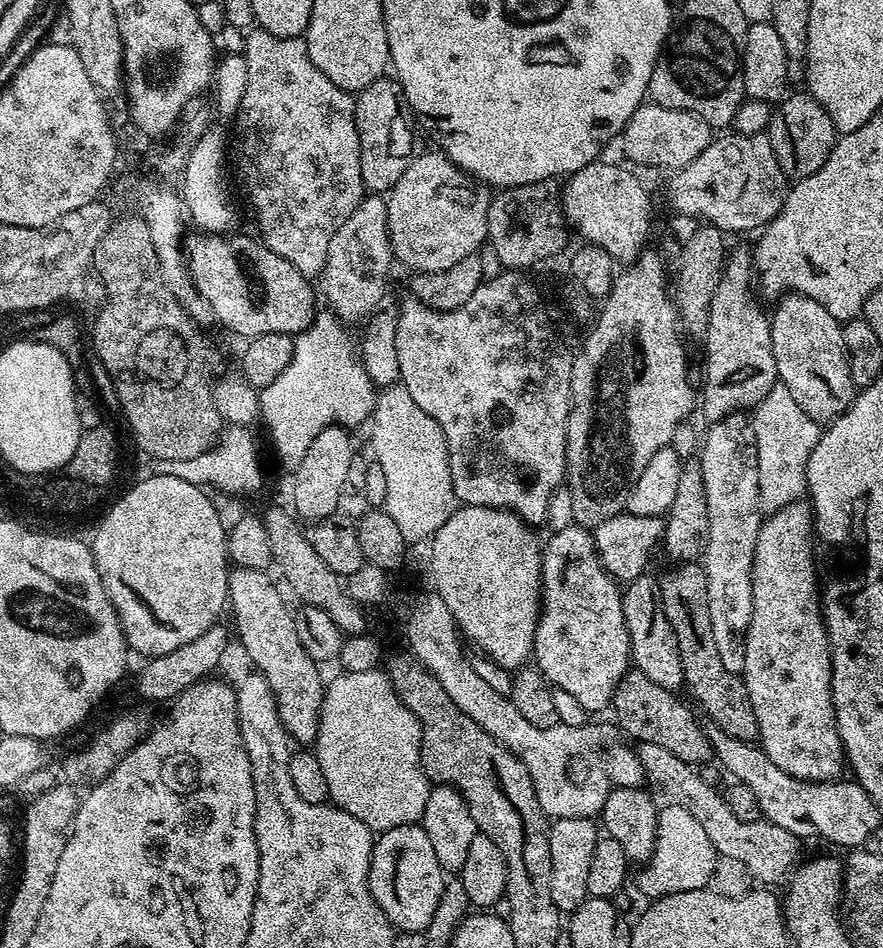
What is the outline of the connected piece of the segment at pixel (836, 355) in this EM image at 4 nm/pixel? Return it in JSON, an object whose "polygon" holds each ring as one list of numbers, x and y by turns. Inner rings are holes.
{"polygon":[[800,293,781,297,776,307,779,309,772,314,770,323,777,377,812,421,827,425,856,397,843,325,820,303]]}

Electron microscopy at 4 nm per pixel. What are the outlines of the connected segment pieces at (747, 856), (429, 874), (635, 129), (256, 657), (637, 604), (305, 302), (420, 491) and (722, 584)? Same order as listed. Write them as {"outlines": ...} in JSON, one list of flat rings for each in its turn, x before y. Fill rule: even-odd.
{"outlines":[[[716,788,706,794,704,808,691,808,690,814,693,814,694,818,698,819,698,824,705,830,707,838,710,839,719,857,735,858,738,862,742,862,759,883,760,881,766,883,763,885,774,886,772,884,780,881,783,877,785,879,789,875,790,869,797,863,796,856,800,842,792,832,783,830,780,826,774,826,773,823,763,818,754,822,742,822,742,818,735,817,733,810,728,804,727,797]],[[419,823,391,828,375,837,368,889,393,929,402,932,424,932,428,929,434,910,438,910,438,898,442,898,445,879,445,870,438,864,426,830]],[[651,102,641,104,640,109,628,120,624,128,625,148,628,148,628,162,635,164,653,164,656,168,675,170,685,168,714,139,714,129,698,114,686,110,663,108]],[[233,567,228,573,227,607,232,608,232,620,236,623,234,636,239,647,250,654,254,666,264,675,276,699,280,721,284,723,289,737,297,745,308,746,315,741,320,725,320,707,324,701,325,677,320,677,317,661,306,654,302,642,298,642,296,621,288,613,280,592,267,571]],[[651,574,640,576,623,589,622,599,630,660,635,671,646,674,646,678,650,678,650,682,654,682,662,690,676,690,676,687,681,687,684,684,682,658,678,654,678,638,674,638,674,629,670,627,670,622,666,622,660,580]],[[196,234,189,235,186,240,186,259,188,272,193,286,200,292,217,321,224,323,232,332,243,338,261,336,262,334,278,334,286,332,299,334,312,322,318,311,316,296,312,293,309,277,302,275,286,258,278,258,259,239,251,240,248,236,237,234]],[[393,384,393,388,377,395,370,417,372,448,384,475,383,507,398,522,398,530,402,530,405,541,427,541,458,507,450,478,448,447,438,422,434,422,434,418,410,398,410,390,406,390,403,384]],[[747,415,728,416,717,420,704,436,704,449,698,453,702,478,706,482,706,510,710,510,710,534,704,547,702,567,706,574,706,586,710,598,710,623,714,629,714,642,726,670,743,673,746,666,746,634,752,617,752,567,754,546,758,542,758,530,762,523,762,511,758,488,758,446,752,421]]]}

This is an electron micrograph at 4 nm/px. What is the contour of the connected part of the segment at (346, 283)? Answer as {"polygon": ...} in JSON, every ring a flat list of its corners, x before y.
{"polygon":[[380,194,365,195,354,214,338,226,324,263,324,296,328,299,327,307,332,315,348,326,370,315,384,296,384,283,392,266,394,257,387,230,386,199]]}

